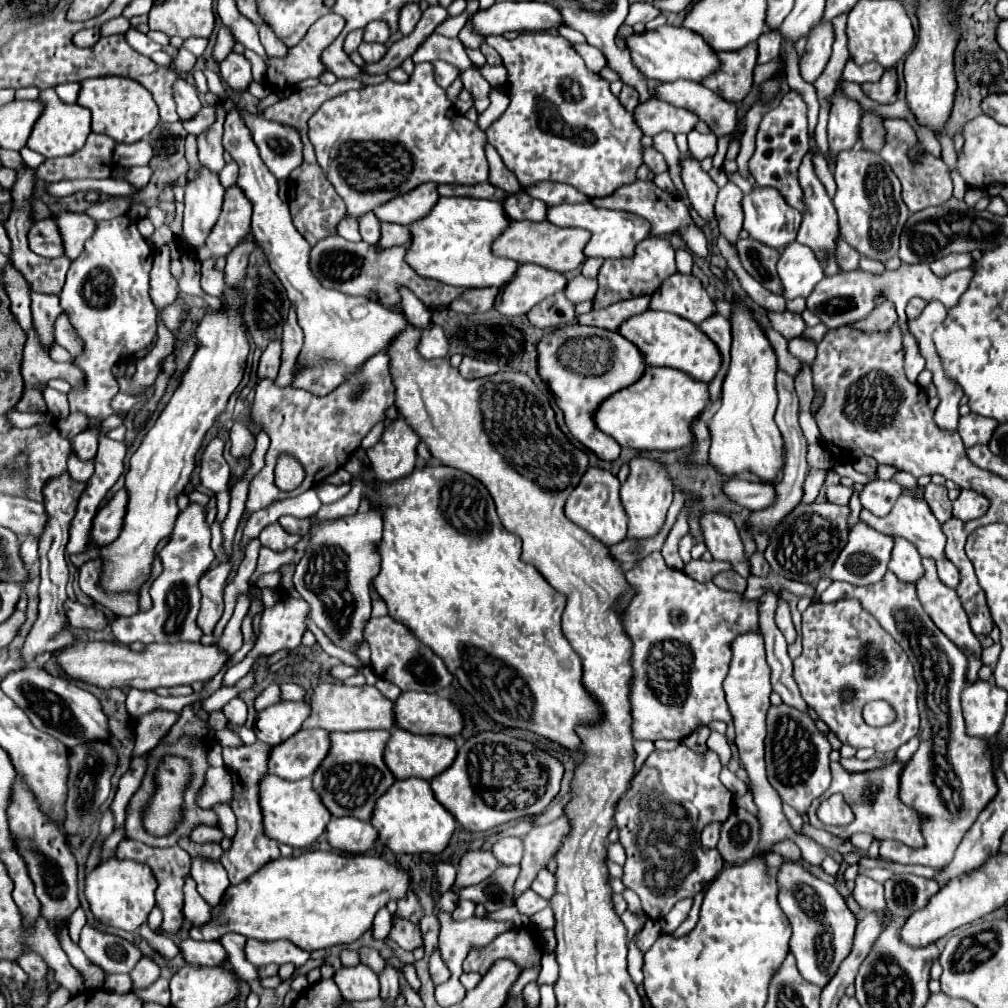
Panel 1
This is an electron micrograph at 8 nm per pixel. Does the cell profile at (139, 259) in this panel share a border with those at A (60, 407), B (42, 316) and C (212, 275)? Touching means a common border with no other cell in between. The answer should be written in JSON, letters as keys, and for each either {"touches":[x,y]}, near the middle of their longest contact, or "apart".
{"A":{"touches":[68,403]},"B":{"touches":[60,305]},"C":"apart"}

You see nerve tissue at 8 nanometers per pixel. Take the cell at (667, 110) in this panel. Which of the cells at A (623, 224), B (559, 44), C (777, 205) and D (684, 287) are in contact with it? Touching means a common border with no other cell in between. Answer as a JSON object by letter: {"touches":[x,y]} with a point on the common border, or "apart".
{"A":"apart","B":{"touches":[636,123]},"C":"apart","D":"apart"}

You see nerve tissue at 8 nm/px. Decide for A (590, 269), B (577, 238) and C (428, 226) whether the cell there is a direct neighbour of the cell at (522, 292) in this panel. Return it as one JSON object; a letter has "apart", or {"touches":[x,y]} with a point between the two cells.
{"A":"apart","B":{"touches":[542,266]},"C":{"touches":[510,279]}}

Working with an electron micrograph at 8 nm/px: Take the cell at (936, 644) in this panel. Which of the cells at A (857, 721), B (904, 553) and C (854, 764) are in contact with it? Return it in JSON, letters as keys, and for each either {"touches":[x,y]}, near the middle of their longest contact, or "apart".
{"A":{"touches":[895,641]},"B":{"touches":[900,578]},"C":"apart"}

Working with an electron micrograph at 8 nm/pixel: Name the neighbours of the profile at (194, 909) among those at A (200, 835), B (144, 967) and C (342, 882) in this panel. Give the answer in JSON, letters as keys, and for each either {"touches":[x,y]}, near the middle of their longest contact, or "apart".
{"A":"apart","B":"apart","C":{"touches":[206,923]}}

